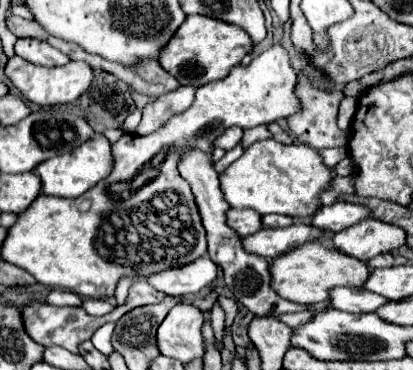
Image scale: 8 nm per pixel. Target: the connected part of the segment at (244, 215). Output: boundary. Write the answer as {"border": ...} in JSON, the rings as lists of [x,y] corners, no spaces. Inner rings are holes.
{"border":[[[230,208],[228,210],[228,226],[234,228],[244,238],[244,236],[250,236],[250,234],[256,234],[262,228],[262,220],[252,210]]]}

